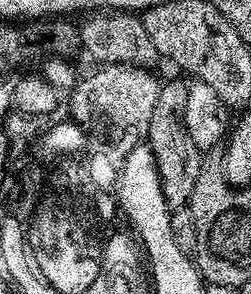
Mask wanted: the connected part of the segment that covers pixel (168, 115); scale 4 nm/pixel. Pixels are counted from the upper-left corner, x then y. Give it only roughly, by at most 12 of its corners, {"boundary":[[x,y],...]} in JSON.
{"boundary":[[185,79],[162,84],[146,135],[171,206],[204,171],[182,115]]}

